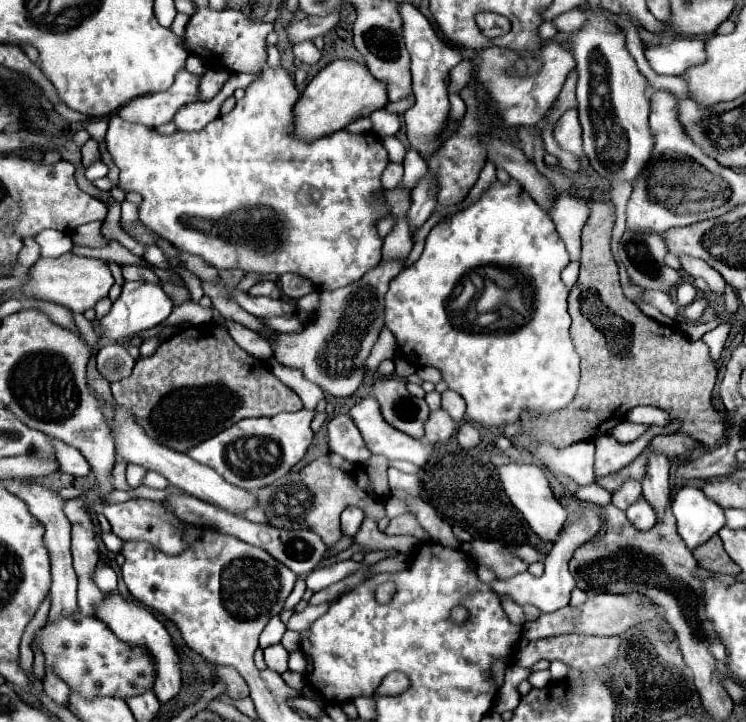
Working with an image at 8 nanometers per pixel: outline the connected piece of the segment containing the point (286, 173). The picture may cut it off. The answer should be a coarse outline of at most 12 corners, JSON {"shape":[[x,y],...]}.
{"shape":[[267,67],[229,115],[109,119],[139,219],[217,269],[375,267],[379,135],[289,137]]}

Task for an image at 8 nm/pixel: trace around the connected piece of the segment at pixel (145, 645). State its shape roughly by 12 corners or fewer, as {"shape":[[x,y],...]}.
{"shape":[[105,595],[99,619],[131,649],[155,659],[161,703],[181,689],[167,629],[139,603]]}

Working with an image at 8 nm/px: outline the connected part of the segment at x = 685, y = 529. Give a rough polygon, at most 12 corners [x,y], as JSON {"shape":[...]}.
{"shape":[[681,487],[671,509],[691,551],[725,525],[723,507]]}

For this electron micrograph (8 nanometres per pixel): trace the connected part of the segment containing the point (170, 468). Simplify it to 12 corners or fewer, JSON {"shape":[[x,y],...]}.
{"shape":[[103,405],[117,453],[185,493],[241,513],[255,495],[147,435]]}

